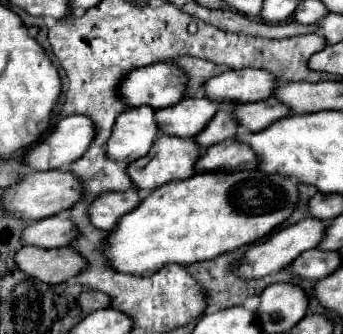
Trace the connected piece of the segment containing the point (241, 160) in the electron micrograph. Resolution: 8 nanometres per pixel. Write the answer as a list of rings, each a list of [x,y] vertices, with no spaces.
[[[233,140],[233,142],[221,142],[203,152],[199,160],[195,162],[195,172],[223,172],[223,170],[251,170],[257,168],[259,158],[255,152]]]

